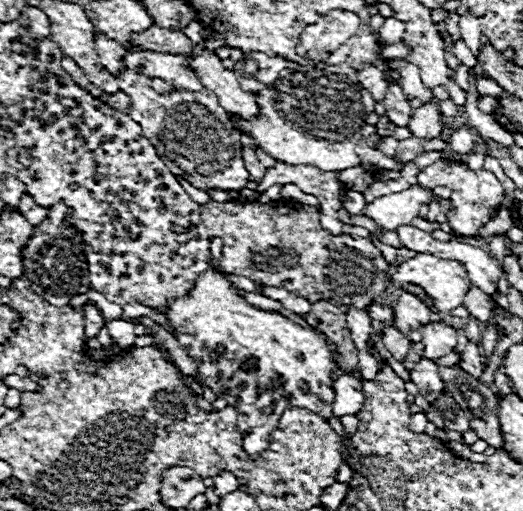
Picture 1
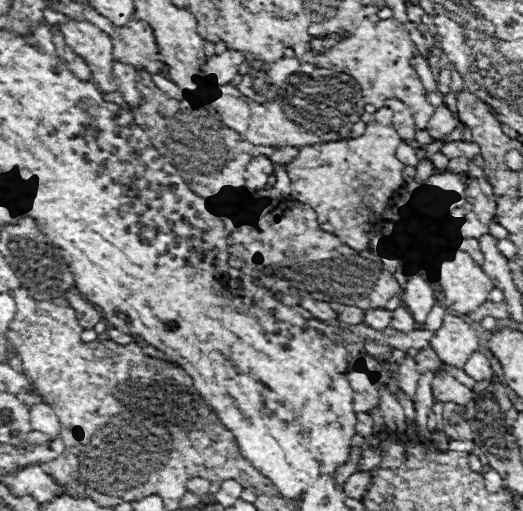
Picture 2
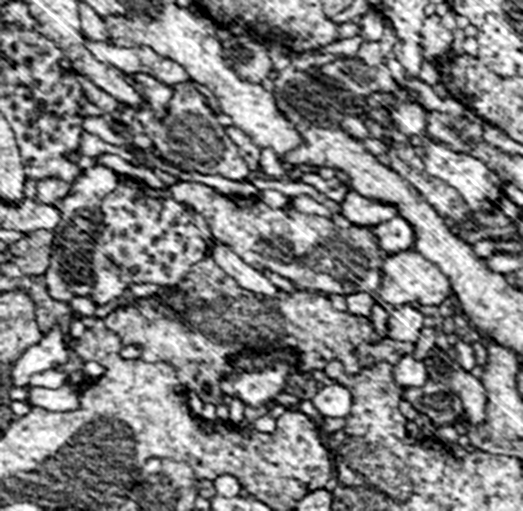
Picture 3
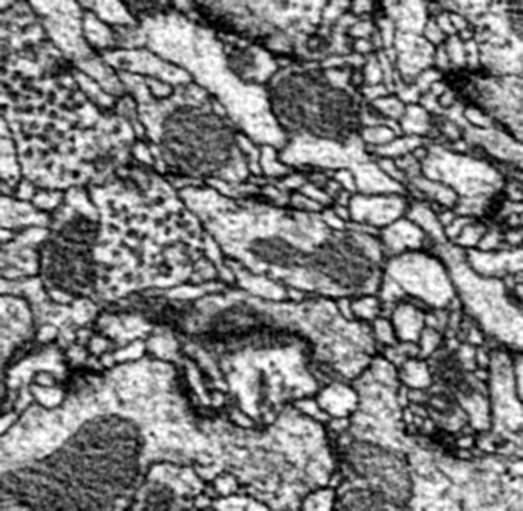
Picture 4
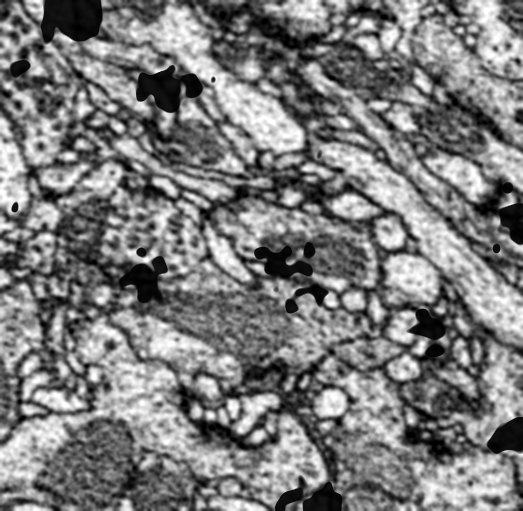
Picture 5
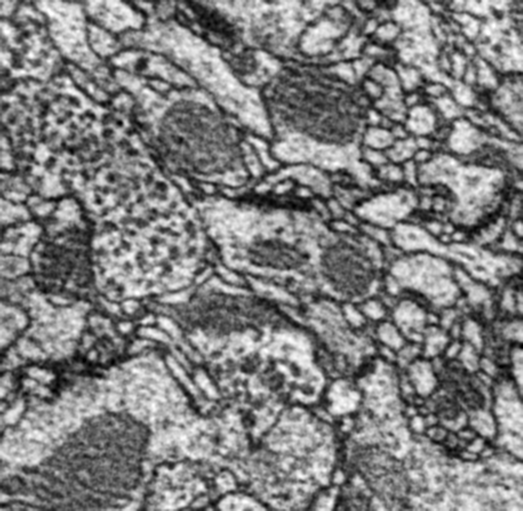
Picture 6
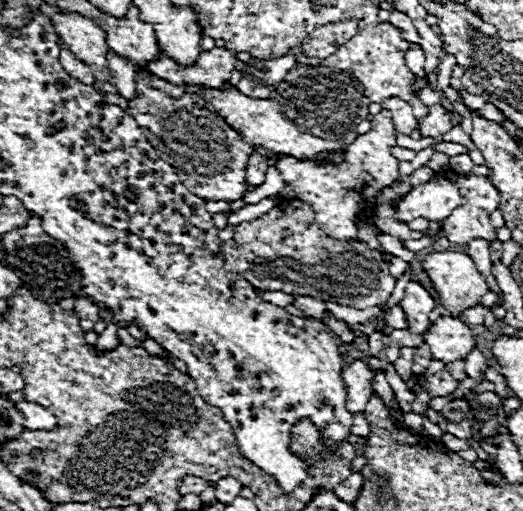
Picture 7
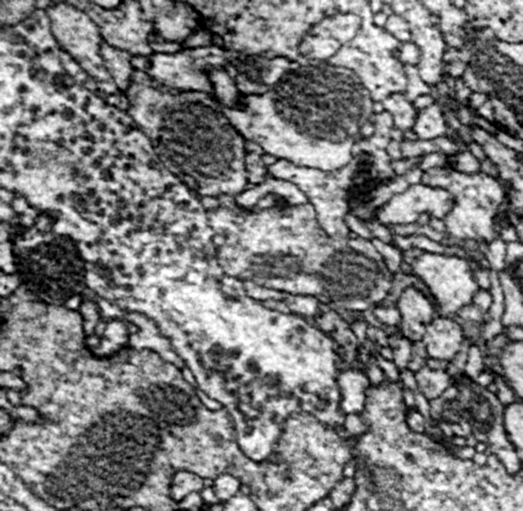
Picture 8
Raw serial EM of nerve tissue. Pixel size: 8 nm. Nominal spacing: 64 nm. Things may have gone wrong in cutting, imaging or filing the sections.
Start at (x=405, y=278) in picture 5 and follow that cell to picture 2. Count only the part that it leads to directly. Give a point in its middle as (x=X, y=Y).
(x=465, y=285)

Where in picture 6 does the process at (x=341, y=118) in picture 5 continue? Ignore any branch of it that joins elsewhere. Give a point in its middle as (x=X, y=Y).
(x=378, y=138)

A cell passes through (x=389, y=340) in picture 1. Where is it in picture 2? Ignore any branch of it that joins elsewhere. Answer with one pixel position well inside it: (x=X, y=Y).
(x=408, y=376)

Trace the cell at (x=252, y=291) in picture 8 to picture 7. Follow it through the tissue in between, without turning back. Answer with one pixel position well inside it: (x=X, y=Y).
(x=282, y=300)

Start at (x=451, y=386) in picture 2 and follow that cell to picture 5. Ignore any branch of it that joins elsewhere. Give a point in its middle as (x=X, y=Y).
(x=407, y=368)

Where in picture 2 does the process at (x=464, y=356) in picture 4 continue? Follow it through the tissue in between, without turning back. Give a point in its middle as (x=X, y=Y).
(x=478, y=368)

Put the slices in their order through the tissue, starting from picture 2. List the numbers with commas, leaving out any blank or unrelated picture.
2, 7, 8, 1, 6, 4, 3, 5

